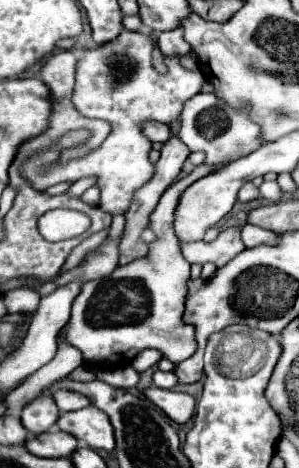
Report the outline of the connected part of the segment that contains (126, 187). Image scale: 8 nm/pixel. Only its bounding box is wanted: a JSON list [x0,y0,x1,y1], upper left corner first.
[19,30,206,214]

